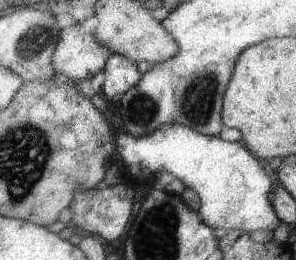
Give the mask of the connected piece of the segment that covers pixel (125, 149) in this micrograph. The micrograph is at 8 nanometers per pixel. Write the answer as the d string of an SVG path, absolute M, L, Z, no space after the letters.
M162 124L155 132L139 138L123 132L115 138L115 144L117 154L123 158L125 176L131 176L131 182L127 184L135 184L157 172L169 172L183 183L184 188L193 189L198 194L198 217L212 229L223 228L226 232L237 229L248 233L266 228L272 232L279 222L267 198L271 178L261 162L257 162L257 158L239 141L223 141L183 125Z

